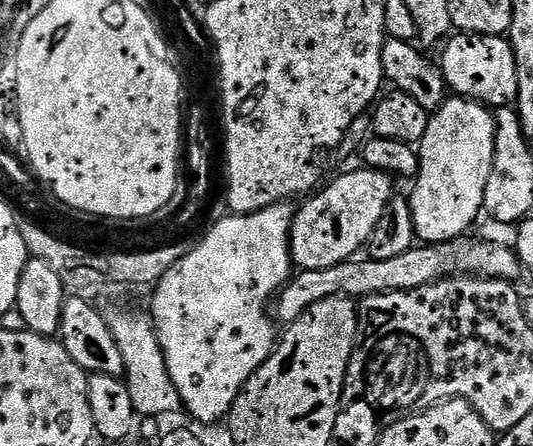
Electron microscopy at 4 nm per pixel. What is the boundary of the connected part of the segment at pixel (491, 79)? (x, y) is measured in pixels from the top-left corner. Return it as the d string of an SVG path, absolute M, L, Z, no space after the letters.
M458 32L442 48L440 69L451 95L469 98L471 102L480 102L491 108L510 108L517 103L516 56L512 52L509 37Z

